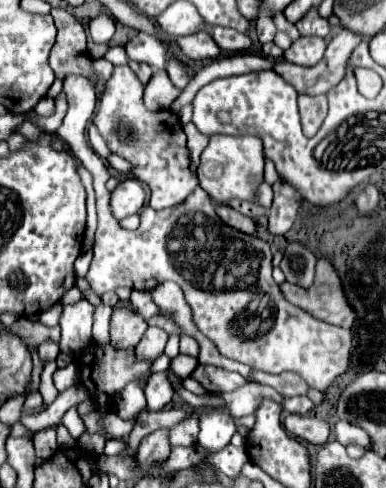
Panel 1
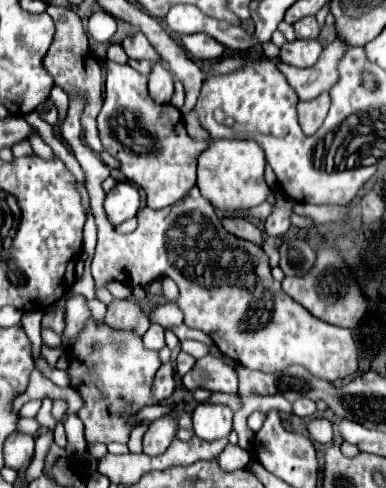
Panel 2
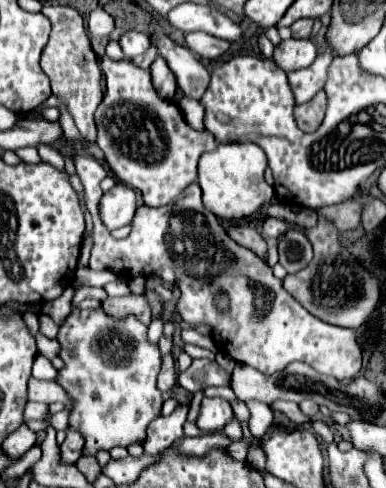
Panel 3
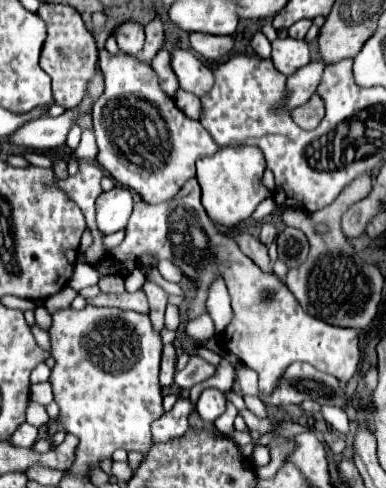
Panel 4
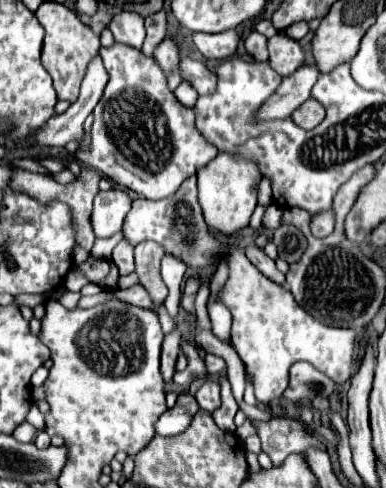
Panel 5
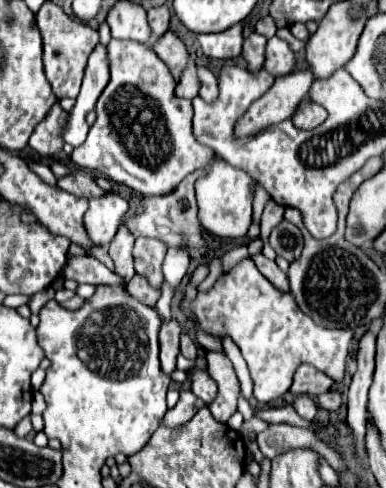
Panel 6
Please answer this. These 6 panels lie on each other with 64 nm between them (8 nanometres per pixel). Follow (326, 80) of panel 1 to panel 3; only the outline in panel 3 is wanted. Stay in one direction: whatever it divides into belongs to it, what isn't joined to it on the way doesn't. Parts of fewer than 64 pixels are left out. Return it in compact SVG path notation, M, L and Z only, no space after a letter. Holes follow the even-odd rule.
M326 50L320 56L316 56L316 60L308 68L288 72L288 84L292 88L296 104L312 100L312 96L322 90L326 82L326 68L330 62L332 62L332 52Z

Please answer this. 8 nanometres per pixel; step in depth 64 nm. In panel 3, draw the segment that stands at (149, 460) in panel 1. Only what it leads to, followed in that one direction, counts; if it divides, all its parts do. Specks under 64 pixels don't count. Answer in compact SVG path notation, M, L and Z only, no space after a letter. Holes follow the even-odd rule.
M178 404L170 416L160 416L148 426L148 440L144 442L146 454L160 454L160 450L174 444L184 436L184 422L188 414L188 404Z

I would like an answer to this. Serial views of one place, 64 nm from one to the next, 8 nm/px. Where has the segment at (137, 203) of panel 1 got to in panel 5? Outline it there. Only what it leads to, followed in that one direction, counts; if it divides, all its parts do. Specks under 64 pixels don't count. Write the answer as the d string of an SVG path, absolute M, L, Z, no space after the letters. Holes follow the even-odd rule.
M112 188L108 192L98 192L94 198L94 208L90 214L92 230L96 238L110 238L122 230L122 222L130 212L132 200L126 192Z

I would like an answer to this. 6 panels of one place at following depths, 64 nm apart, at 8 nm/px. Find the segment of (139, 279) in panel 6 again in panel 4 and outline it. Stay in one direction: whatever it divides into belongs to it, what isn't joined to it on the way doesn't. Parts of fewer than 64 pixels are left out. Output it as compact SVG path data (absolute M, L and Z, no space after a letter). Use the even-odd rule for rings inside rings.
M144 290L136 292L122 292L122 294L106 294L100 292L94 298L88 298L86 304L90 306L116 306L124 310L136 310L136 312L148 312L148 300Z

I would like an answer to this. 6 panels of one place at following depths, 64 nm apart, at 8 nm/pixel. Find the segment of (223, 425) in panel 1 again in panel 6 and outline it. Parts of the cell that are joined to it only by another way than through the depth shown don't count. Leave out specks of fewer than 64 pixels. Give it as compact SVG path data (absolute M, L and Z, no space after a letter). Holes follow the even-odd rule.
M194 366L192 370L188 370L188 380L190 380L190 390L202 398L206 404L210 404L216 398L216 382L210 378L206 368L198 368Z

